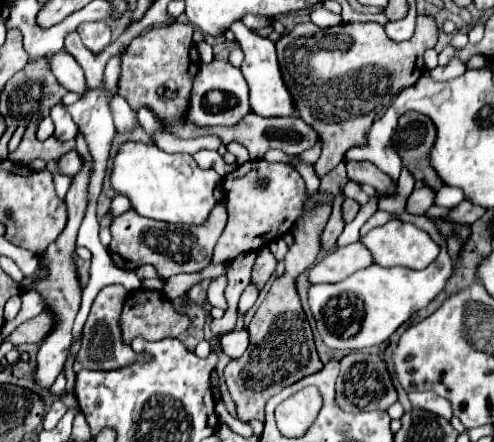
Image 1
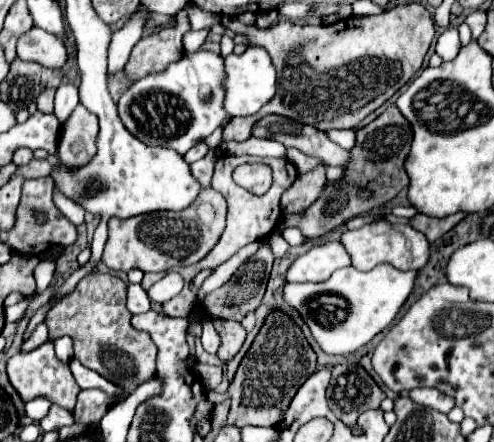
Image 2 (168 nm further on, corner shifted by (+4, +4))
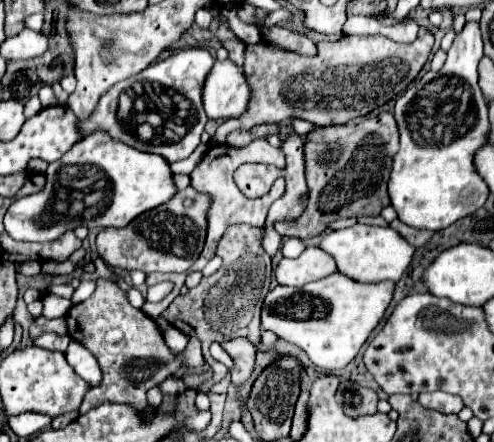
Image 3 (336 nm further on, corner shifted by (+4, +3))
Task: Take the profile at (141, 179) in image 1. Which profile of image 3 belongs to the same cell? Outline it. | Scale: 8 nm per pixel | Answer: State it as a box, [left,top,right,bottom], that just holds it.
[5,133,177,243]

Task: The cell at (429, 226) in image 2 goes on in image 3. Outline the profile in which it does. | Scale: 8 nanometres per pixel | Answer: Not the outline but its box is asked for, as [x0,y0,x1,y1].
[389,221,431,247]

